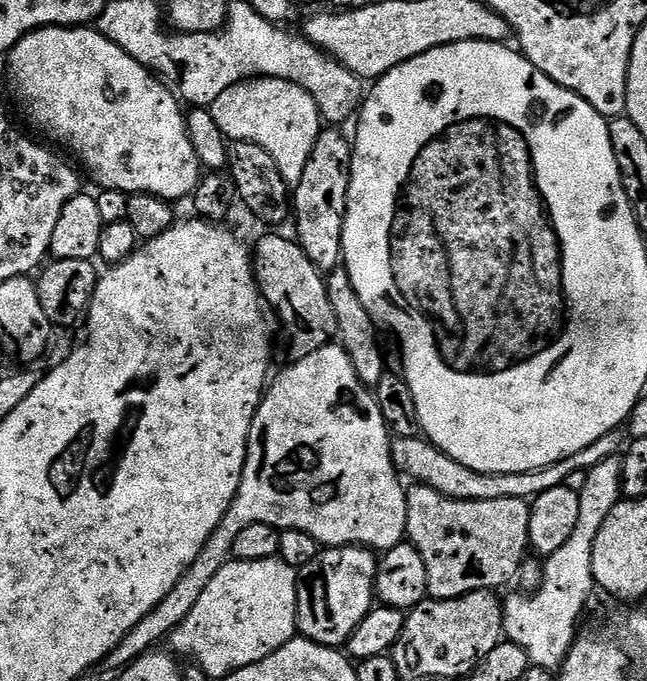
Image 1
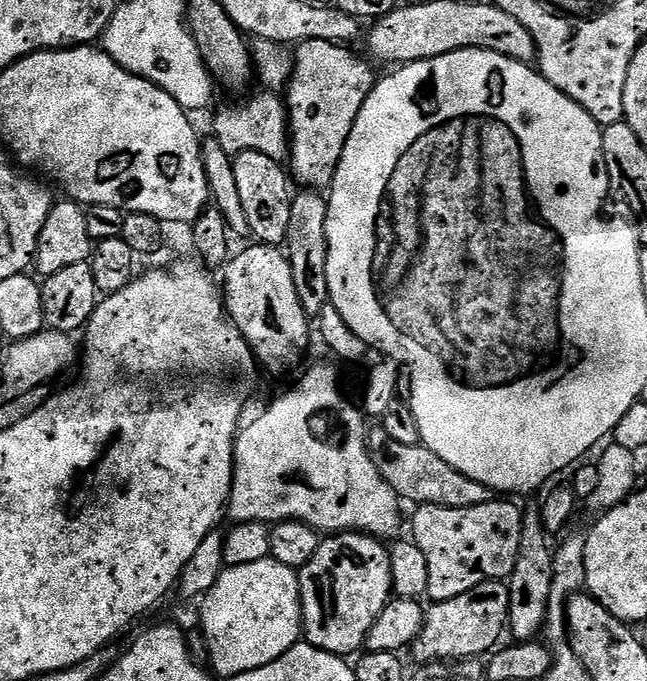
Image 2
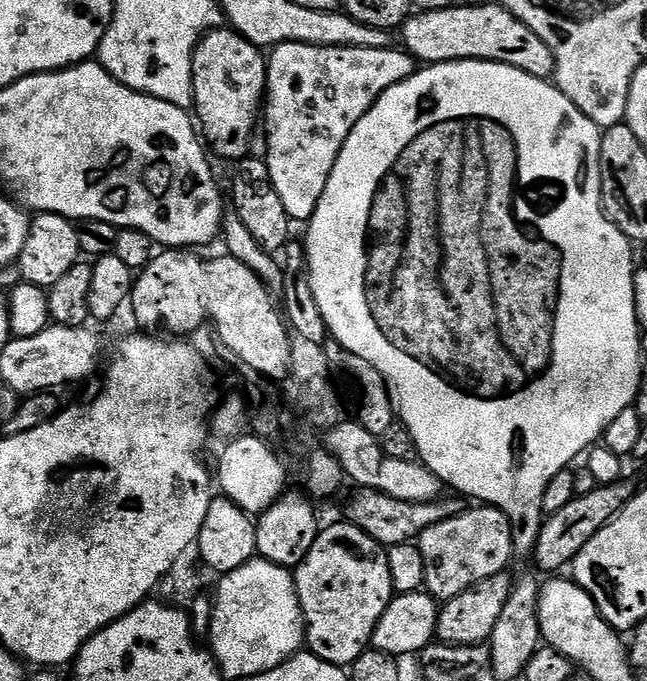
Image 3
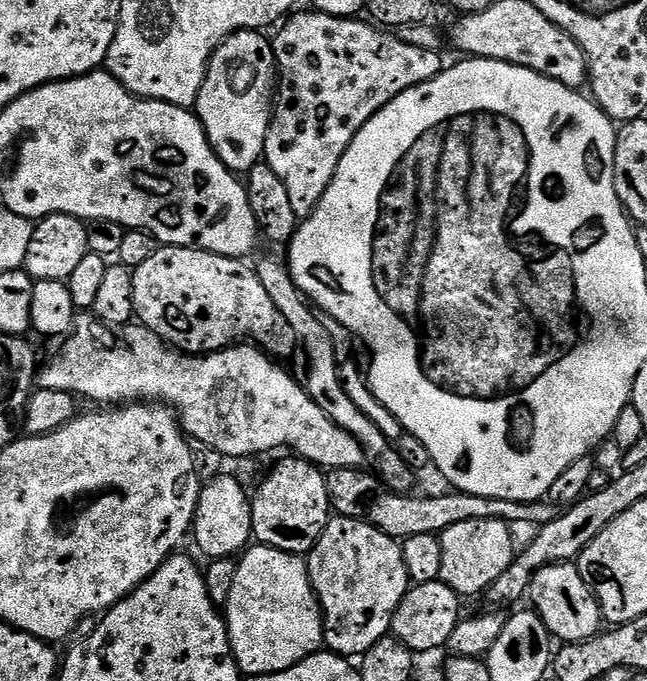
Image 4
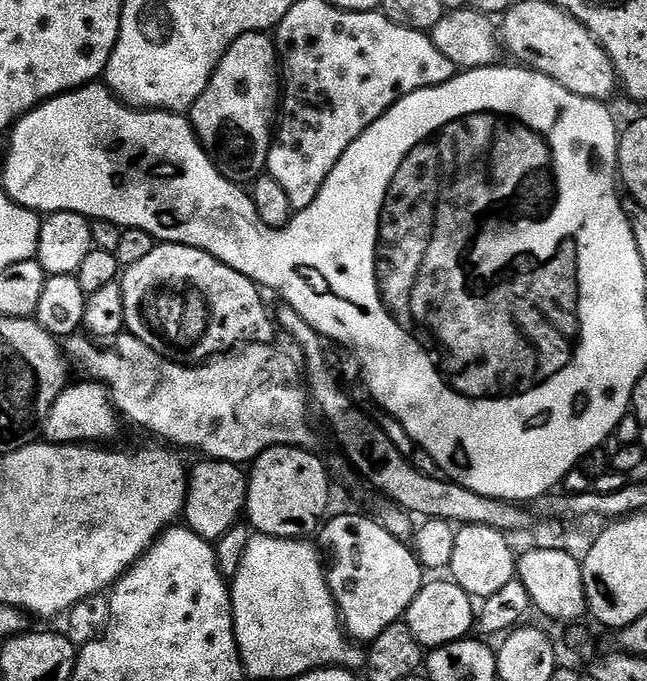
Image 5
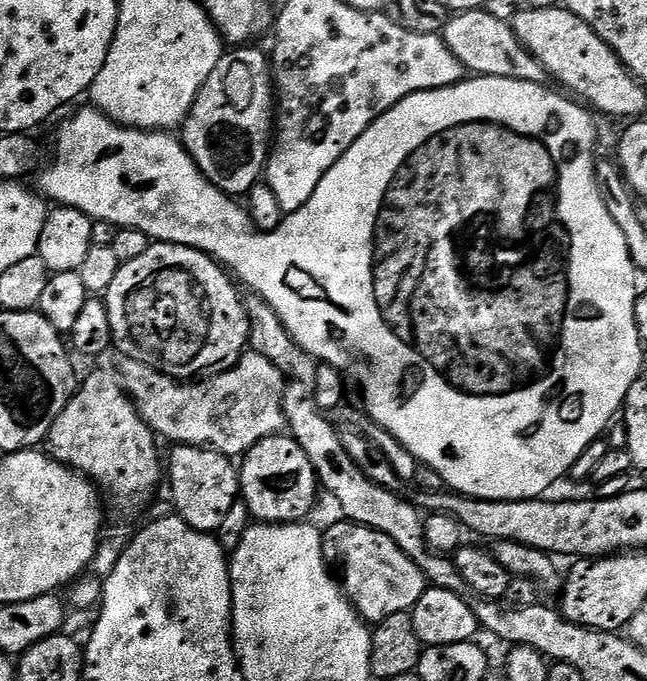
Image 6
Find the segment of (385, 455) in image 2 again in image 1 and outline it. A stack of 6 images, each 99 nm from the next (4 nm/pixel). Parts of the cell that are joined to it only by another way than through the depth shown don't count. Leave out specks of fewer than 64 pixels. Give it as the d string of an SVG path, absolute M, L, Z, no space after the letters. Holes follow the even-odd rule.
M619 431L611 432L598 438L598 442L590 442L590 446L586 446L586 450L578 450L578 454L574 454L554 466L546 466L542 470L523 472L522 474L494 475L470 470L454 458L447 456L441 448L420 436L393 439L392 462L401 477L408 479L409 476L413 485L425 484L428 488L433 488L438 494L451 500L518 498L531 502L536 497L546 494L546 490L564 487L566 478L570 478L570 474L588 473L591 468L598 466L598 462L606 462L606 458L617 455L621 451L620 435Z

